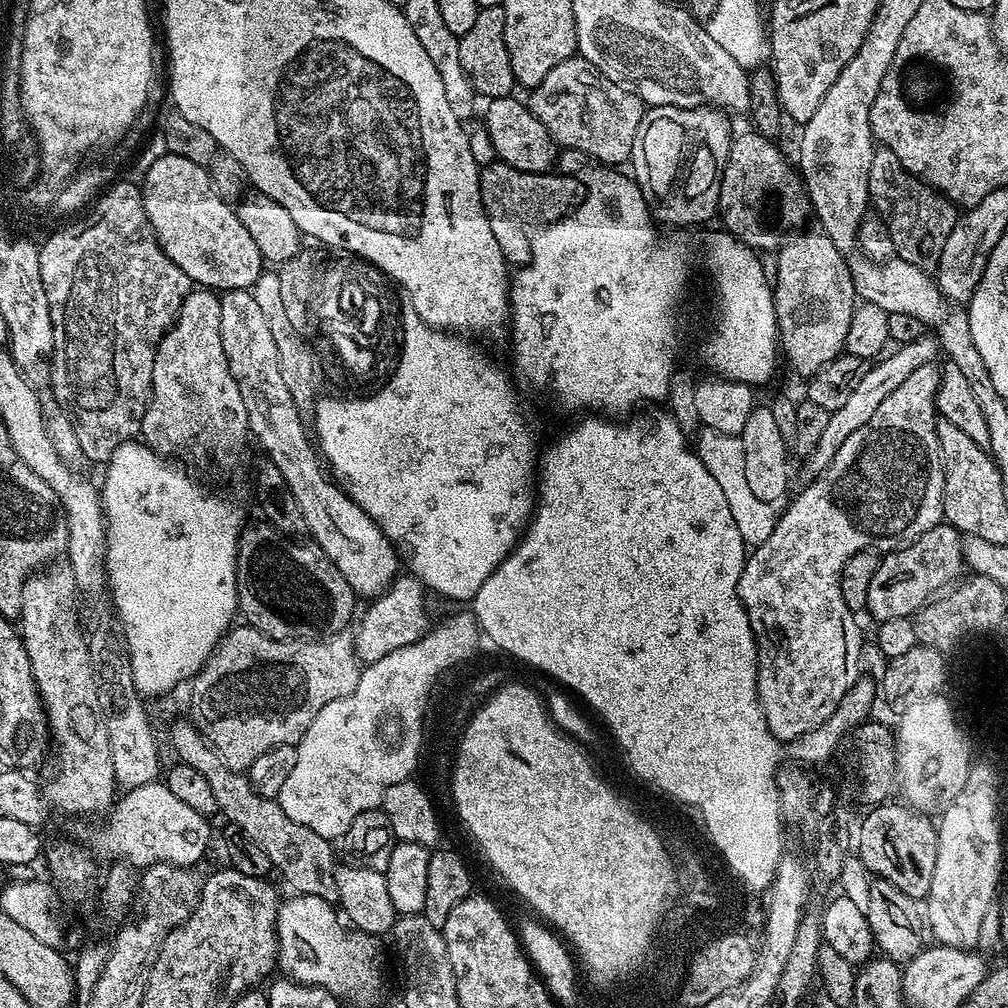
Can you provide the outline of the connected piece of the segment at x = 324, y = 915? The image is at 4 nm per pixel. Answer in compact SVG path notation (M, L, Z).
M296 894L285 899L276 919L277 965L285 977L300 984L324 988L337 999L350 1001L358 1006L376 1003L382 992L382 950L381 941L367 932L349 928L340 919L335 905L317 895Z

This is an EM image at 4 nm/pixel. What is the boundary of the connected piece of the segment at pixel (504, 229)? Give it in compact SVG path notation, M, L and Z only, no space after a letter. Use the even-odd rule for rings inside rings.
M503 162L480 168L480 197L484 213L494 230L494 238L504 259L512 266L527 266L532 260L532 246L524 231L531 224L543 226L575 212L584 201L588 185L579 176L562 176L555 171L523 172Z

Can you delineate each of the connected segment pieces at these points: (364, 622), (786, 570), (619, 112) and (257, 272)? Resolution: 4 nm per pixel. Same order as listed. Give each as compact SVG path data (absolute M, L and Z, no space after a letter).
M411 574L397 575L391 588L384 595L371 601L368 613L359 617L355 625L354 651L361 665L367 666L378 662L378 658L386 658L386 654L394 654L394 650L402 650L402 646L410 646L422 639L429 631L428 608L424 605L426 589Z
M924 368L914 370L907 375L906 380L888 398L883 399L878 410L874 411L870 420L864 426L854 430L842 443L842 448L834 455L833 461L823 473L817 475L812 485L789 506L786 512L780 512L773 533L766 542L753 547L747 553L744 569L738 582L738 594L744 609L748 615L748 621L752 627L752 633L756 636L756 681L758 682L758 694L760 695L760 705L764 711L766 722L770 730L776 735L777 740L783 742L794 740L799 735L806 734L807 731L814 730L818 726L826 724L827 720L834 714L835 708L842 698L855 683L860 671L860 628L856 625L857 617L848 609L846 602L842 598L842 586L840 585L840 575L842 566L850 557L859 552L879 546L884 550L892 550L905 542L911 542L923 532L930 531L937 524L941 523L944 515L944 467L940 461L940 447L936 437L936 421L938 413L936 410L936 384L923 384Z
M579 54L554 66L554 70L550 70L550 74L546 74L546 78L542 78L542 82L538 82L527 93L526 103L528 109L546 126L546 130L550 130L552 139L561 149L577 148L604 166L620 166L623 160L624 163L631 161L632 151L640 134L640 123L646 111L644 101L631 87L606 78Z
M167 154L154 162L149 172L142 176L142 182L146 214L156 231L156 240L174 266L178 266L178 270L182 270L193 285L209 290L248 290L253 287L265 271L265 261L254 238L250 238L250 230L242 226L239 211L214 190L207 167L195 164L189 158Z

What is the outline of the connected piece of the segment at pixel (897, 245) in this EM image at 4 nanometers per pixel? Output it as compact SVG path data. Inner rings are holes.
M883 146L877 147L872 154L870 174L868 175L868 194L875 211L883 216L886 226L890 230L895 255L899 259L925 270L931 269L931 264L932 267L939 265L940 255L946 246L946 238L950 238L958 219L957 205L933 188L931 184L916 179L912 173L905 170L902 162L894 153Z

